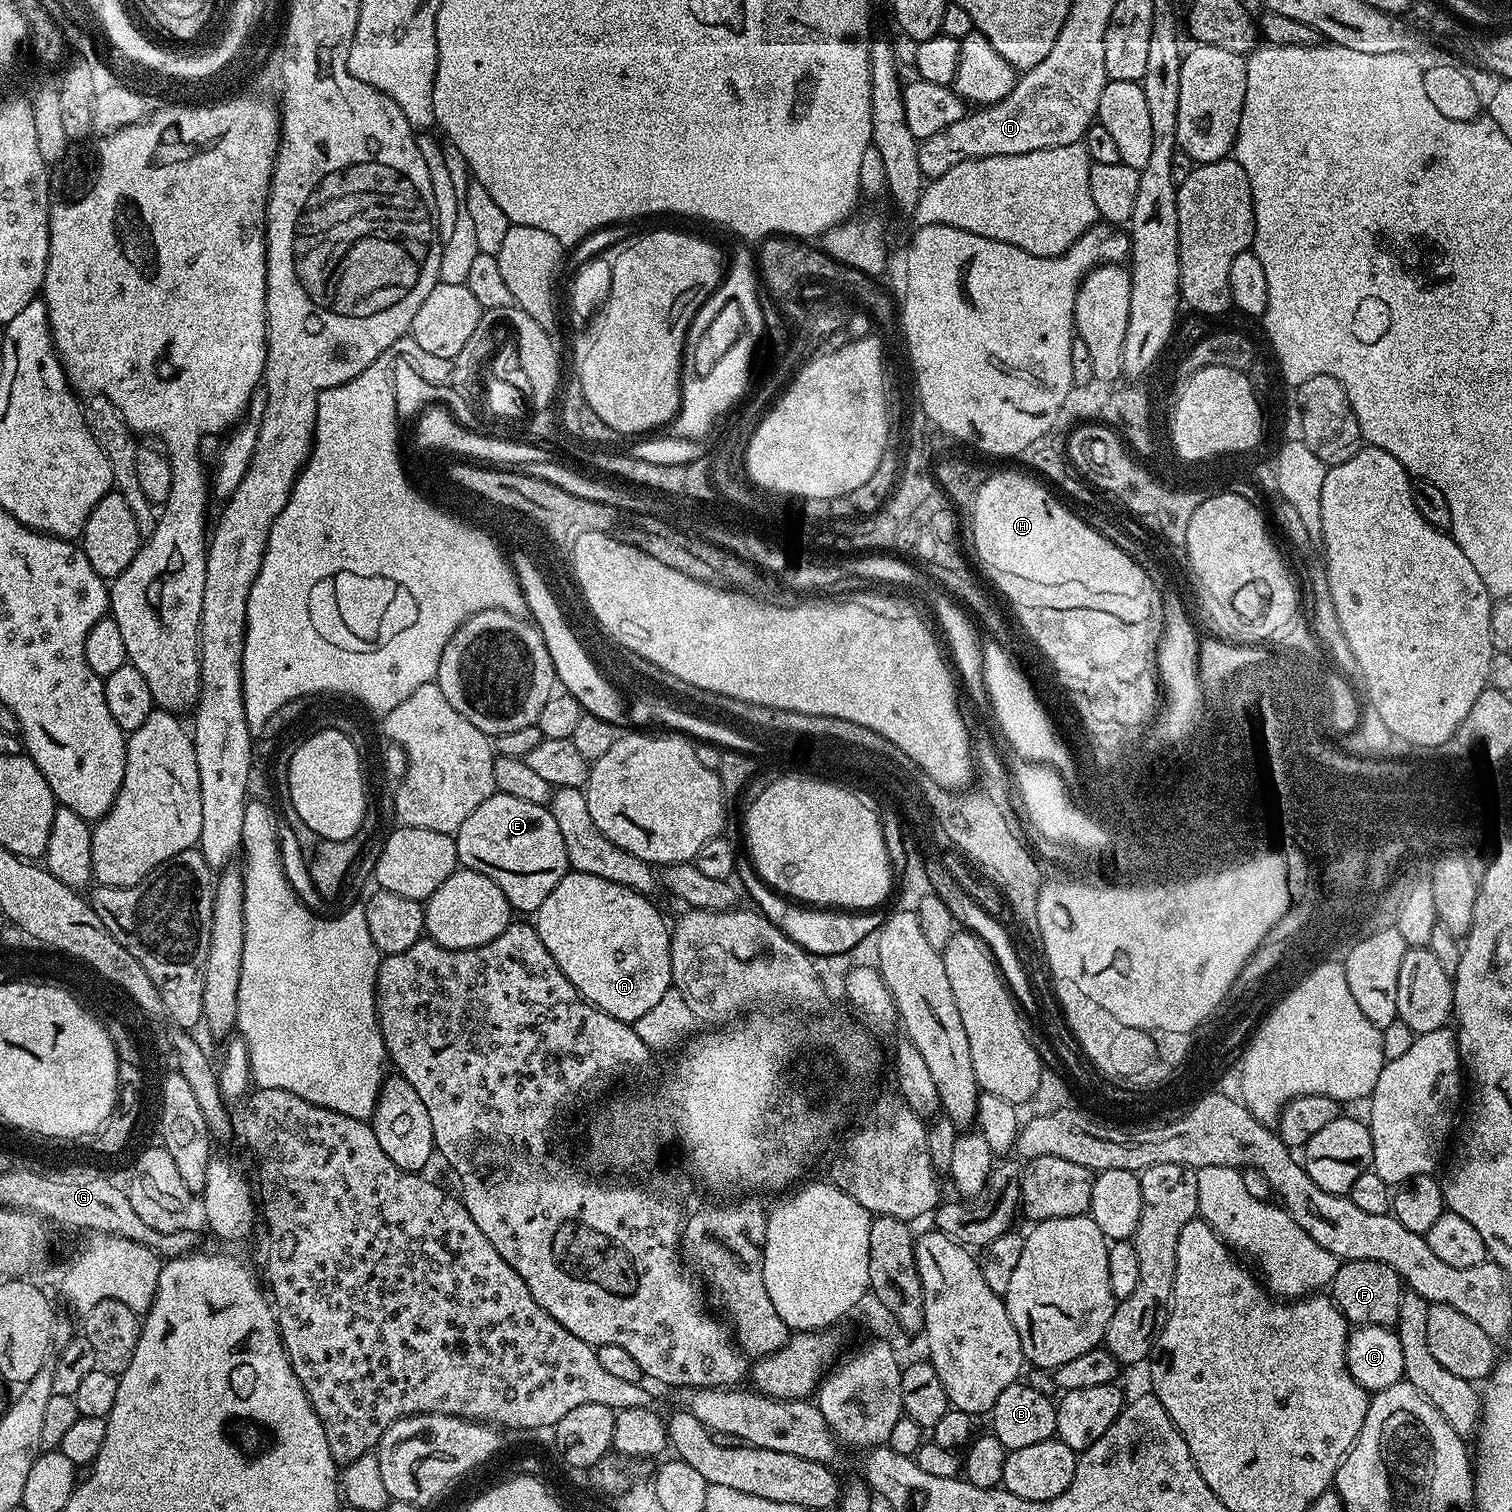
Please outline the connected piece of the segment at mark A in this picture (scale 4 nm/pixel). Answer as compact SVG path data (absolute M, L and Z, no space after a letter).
M570 870L558 886L546 894L546 902L542 902L534 914L538 938L542 938L546 950L550 950L554 962L558 962L558 970L570 978L582 999L614 1018L629 1022L653 1009L661 1001L662 994L672 986L670 924L648 900L651 899L645 893L630 890L618 882L606 882L606 878L598 878L598 874Z

